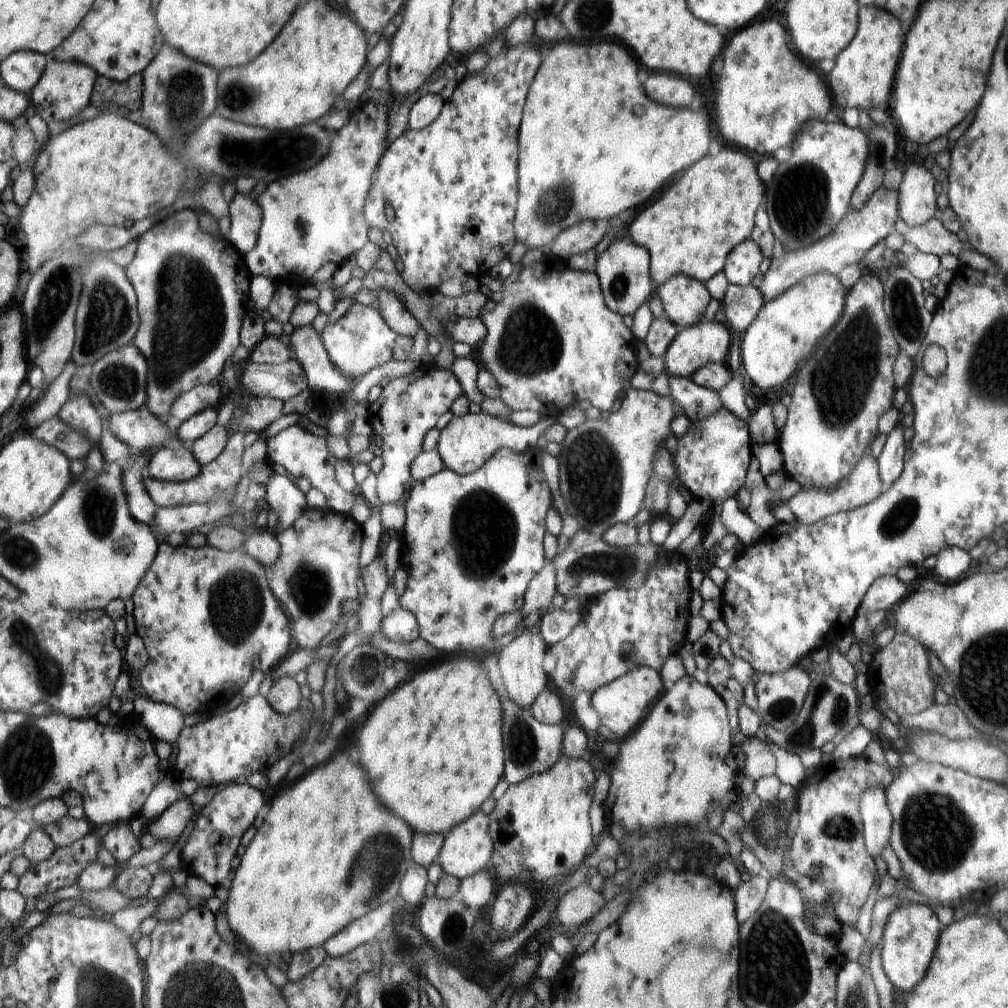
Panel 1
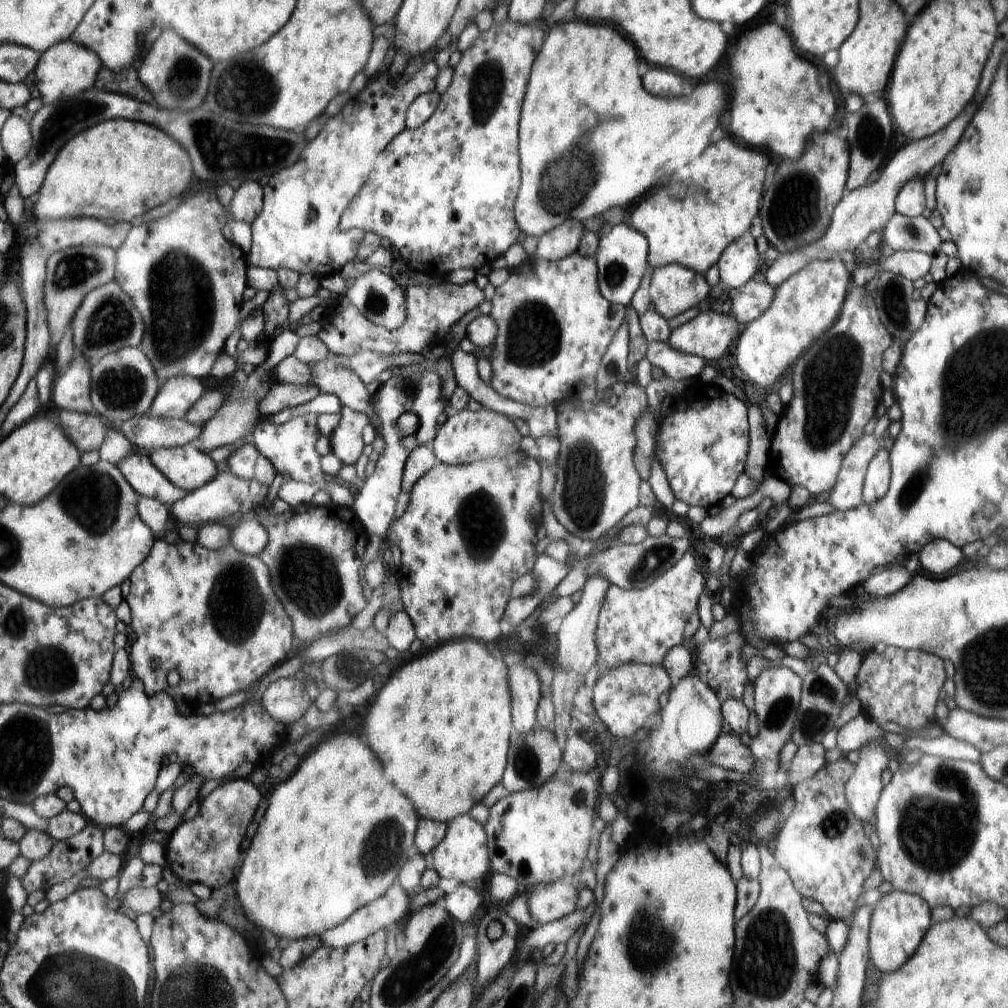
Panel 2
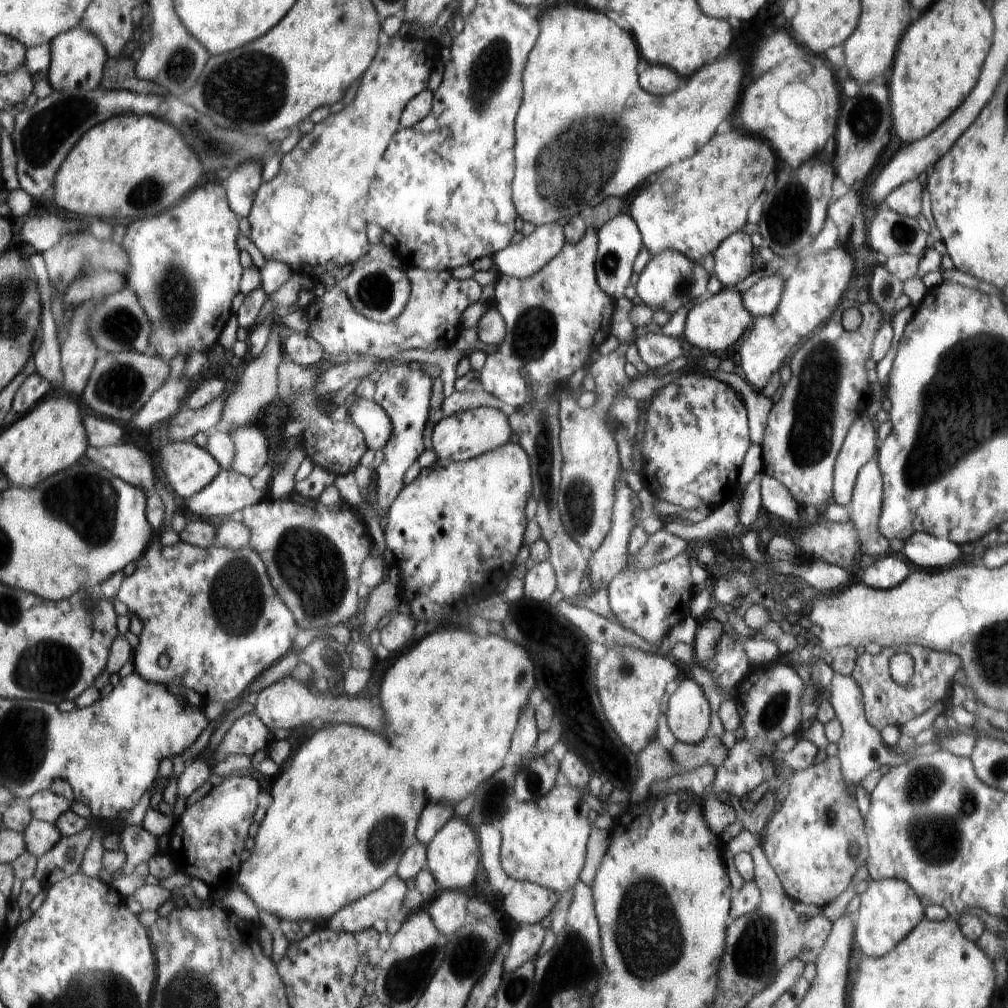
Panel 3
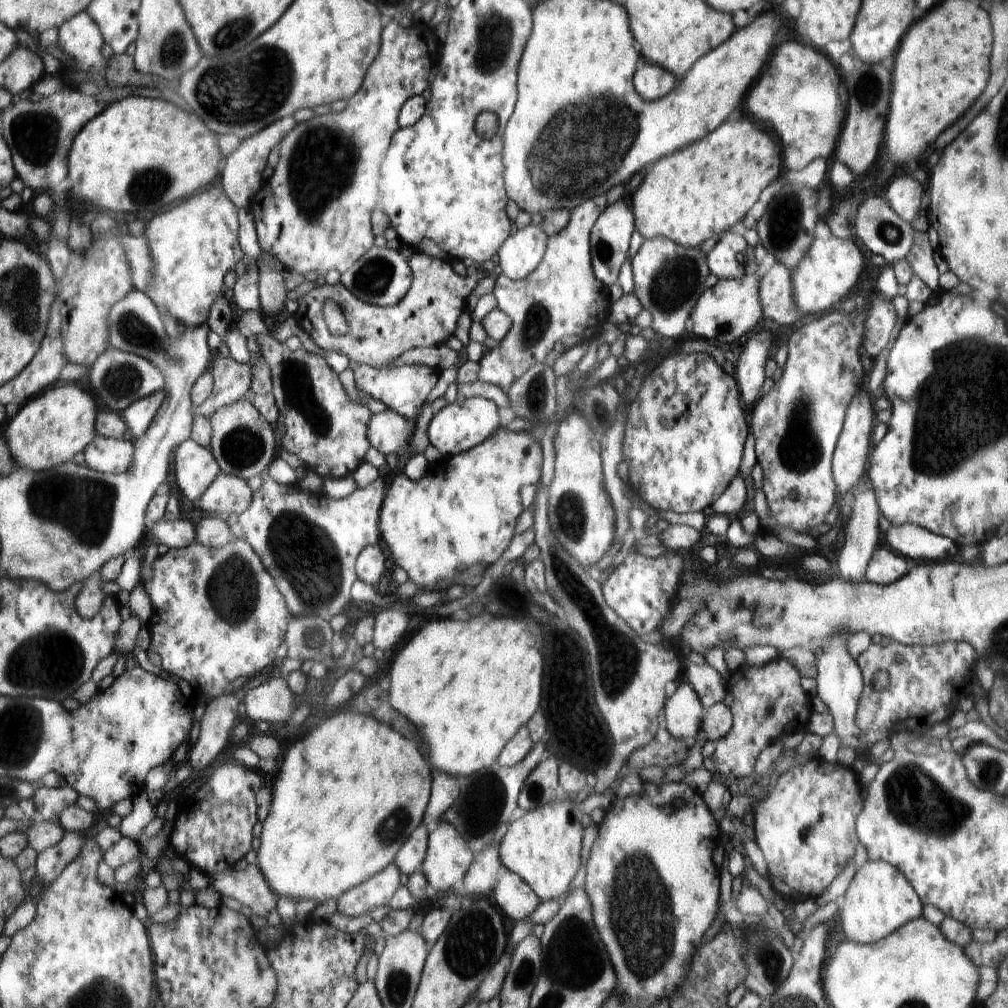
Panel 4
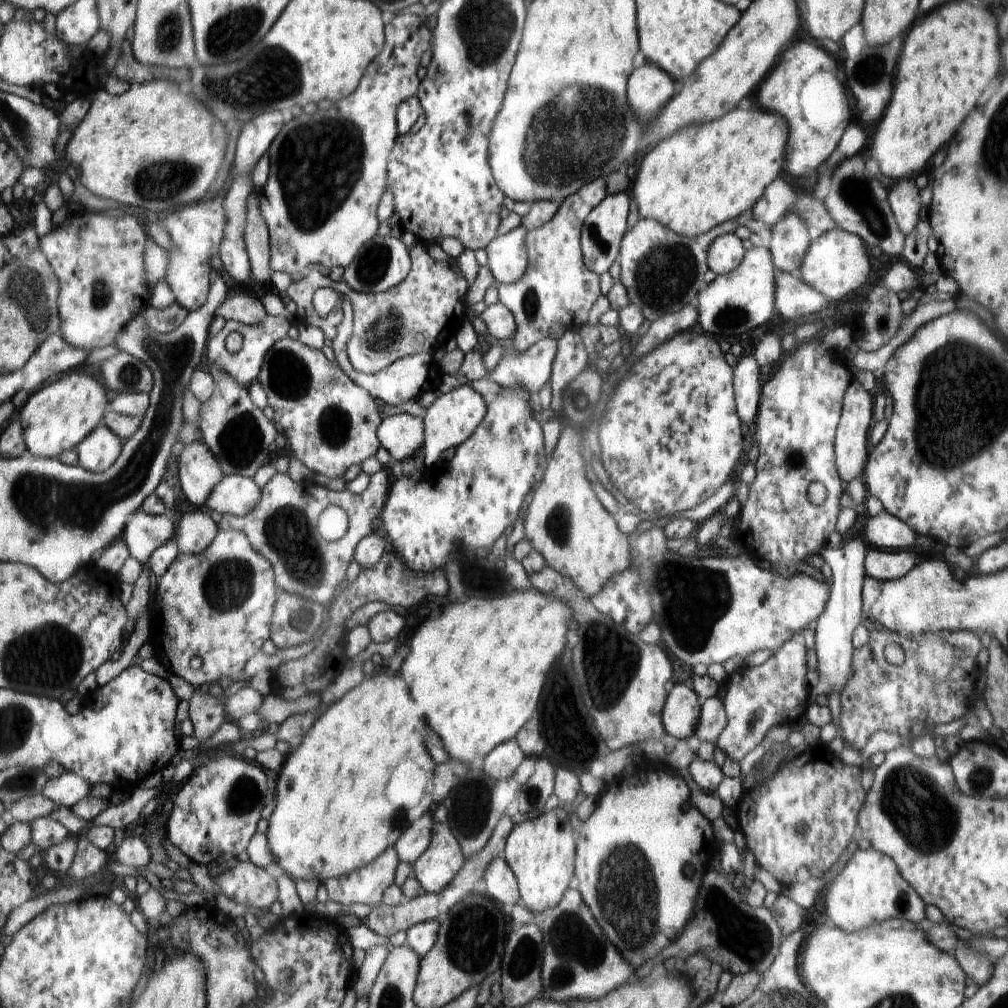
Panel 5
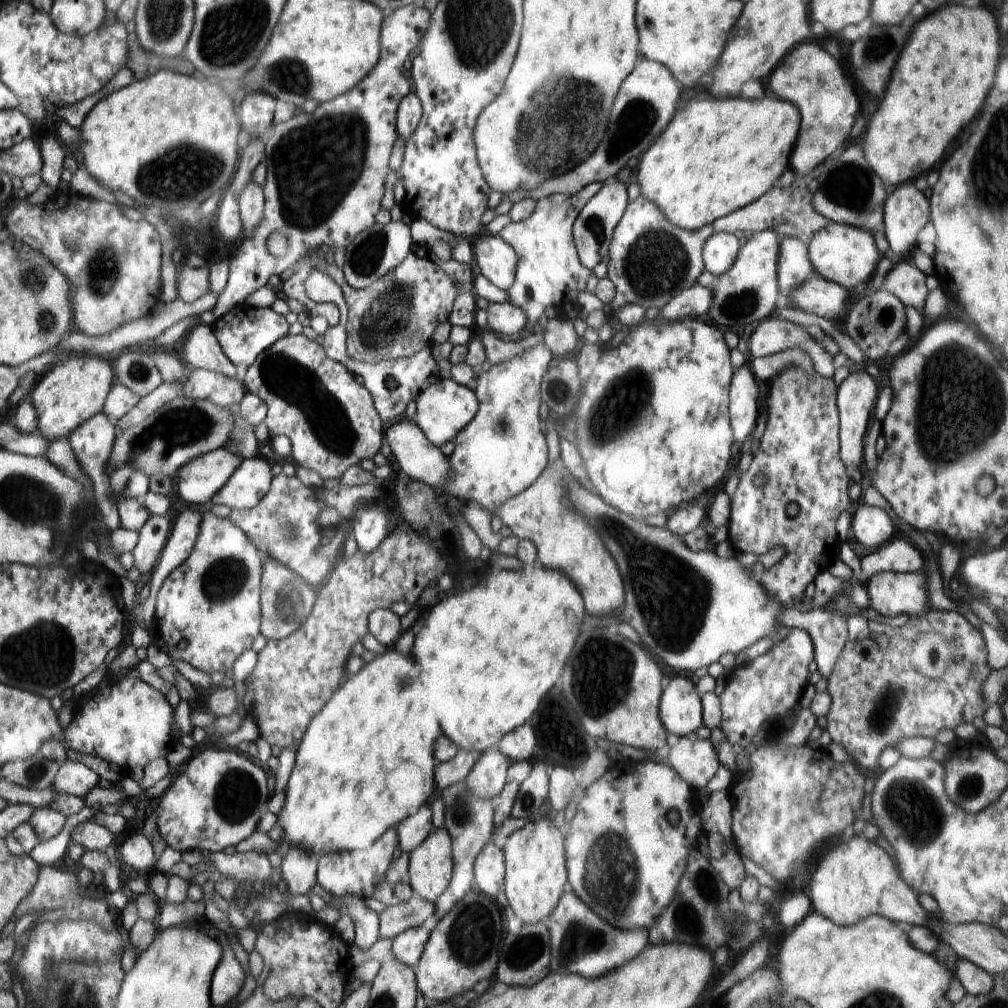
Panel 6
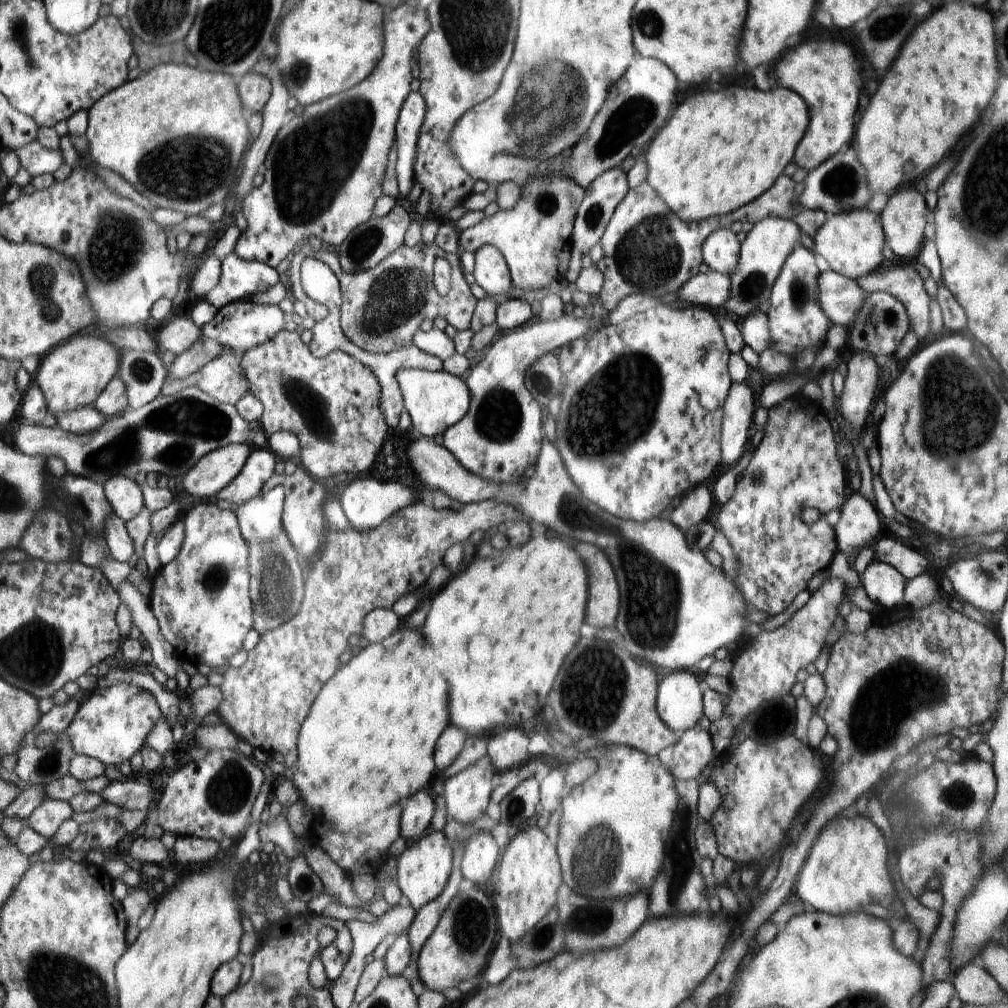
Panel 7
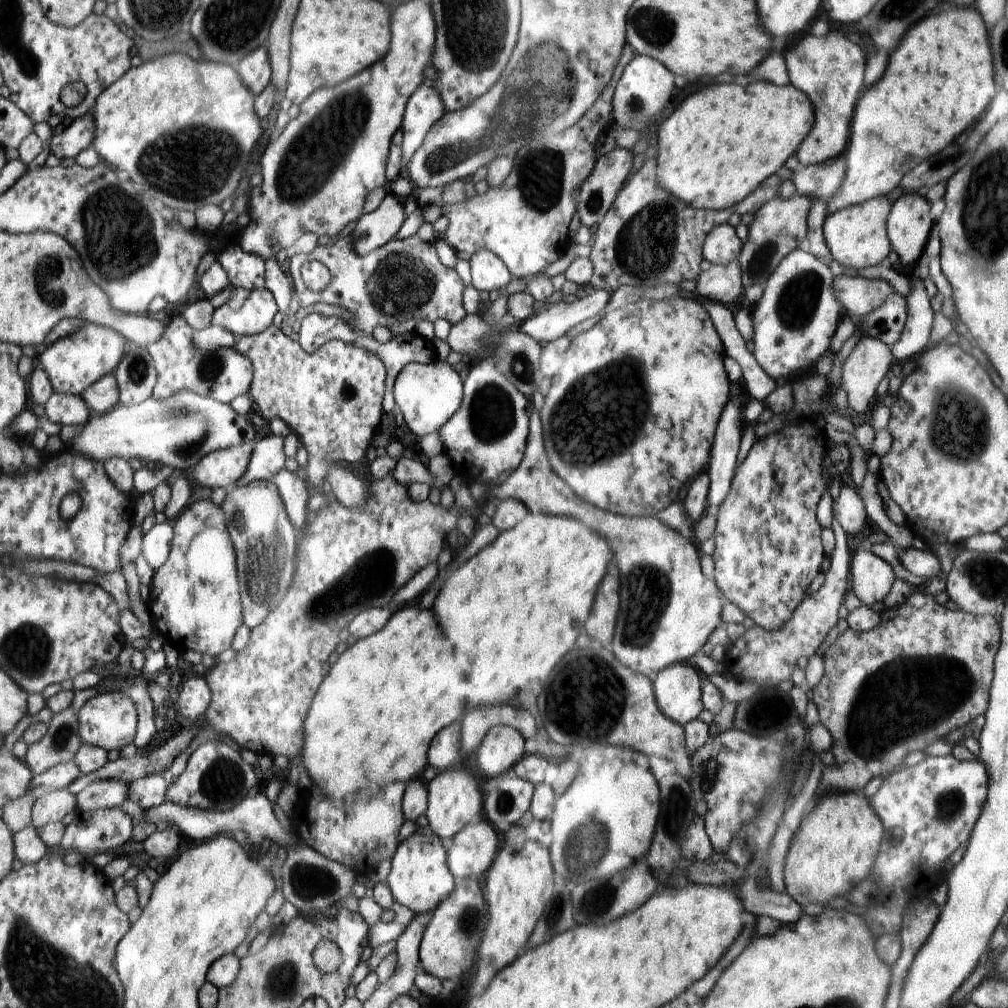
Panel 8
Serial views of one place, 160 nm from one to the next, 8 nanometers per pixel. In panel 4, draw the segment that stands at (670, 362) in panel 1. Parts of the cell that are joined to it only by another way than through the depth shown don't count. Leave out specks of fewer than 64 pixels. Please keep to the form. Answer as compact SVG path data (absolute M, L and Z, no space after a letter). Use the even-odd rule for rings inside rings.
M746 273L744 278L718 278L716 286L708 288L701 295L701 301L691 314L689 329L699 339L728 344L738 340L744 332L752 331L763 317L760 276L756 273Z

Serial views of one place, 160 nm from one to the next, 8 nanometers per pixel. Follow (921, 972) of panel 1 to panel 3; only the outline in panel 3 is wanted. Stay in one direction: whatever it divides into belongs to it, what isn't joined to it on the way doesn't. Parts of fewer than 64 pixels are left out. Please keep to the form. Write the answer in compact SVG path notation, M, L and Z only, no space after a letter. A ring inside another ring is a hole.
M869 879L867 890L860 896L860 908L854 915L854 944L856 952L867 957L886 956L894 947L906 938L906 935L925 917L925 907L919 896L903 880Z

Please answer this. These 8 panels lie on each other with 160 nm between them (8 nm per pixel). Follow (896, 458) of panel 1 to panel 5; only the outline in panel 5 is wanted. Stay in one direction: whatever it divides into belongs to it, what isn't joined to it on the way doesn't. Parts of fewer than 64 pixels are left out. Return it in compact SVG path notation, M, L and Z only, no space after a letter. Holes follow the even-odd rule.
M854 538L842 548L832 550L828 547L820 548L818 555L822 556L825 563L832 569L832 585L828 586L828 598L824 612L820 614L814 624L813 631L816 635L816 650L818 660L818 684L808 689L808 703L815 704L818 696L828 695L832 688L840 691L852 676L852 652L851 642L856 626L862 622L862 592L864 578L866 578L865 559L867 554L866 543L860 538Z

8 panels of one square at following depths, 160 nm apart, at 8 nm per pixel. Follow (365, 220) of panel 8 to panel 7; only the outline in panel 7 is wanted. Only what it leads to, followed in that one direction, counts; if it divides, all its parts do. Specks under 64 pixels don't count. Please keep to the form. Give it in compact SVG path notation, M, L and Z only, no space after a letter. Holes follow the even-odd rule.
M396 202L391 212L382 218L371 216L366 222L357 226L348 234L340 245L338 258L345 273L357 273L374 268L383 258L404 243L404 234L408 230L411 217L405 211L405 204Z

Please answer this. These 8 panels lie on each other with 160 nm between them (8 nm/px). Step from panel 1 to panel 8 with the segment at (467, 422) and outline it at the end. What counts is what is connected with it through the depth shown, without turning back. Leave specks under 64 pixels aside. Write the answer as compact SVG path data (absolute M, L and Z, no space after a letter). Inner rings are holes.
M435 358L430 364L410 363L401 370L394 386L394 396L405 423L416 436L438 433L461 408L464 381L446 361Z

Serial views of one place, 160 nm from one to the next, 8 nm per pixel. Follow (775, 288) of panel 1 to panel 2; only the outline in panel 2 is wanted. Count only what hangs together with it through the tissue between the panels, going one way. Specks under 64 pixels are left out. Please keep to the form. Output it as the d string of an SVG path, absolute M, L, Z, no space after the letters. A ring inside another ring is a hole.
M968 106L962 114L958 114L950 124L946 124L942 130L928 136L924 139L910 141L910 144L900 149L900 152L890 159L888 166L884 170L880 170L880 178L872 184L856 188L845 192L840 198L840 202L834 206L831 222L827 232L820 238L820 241L814 244L808 244L806 248L798 252L788 252L782 254L780 258L772 263L766 264L766 279L770 286L778 287L784 280L788 280L790 276L800 272L804 266L814 262L814 260L830 260L830 258L839 259L840 252L853 252L857 248L865 248L867 241L873 234L881 234L884 226L888 224L890 216L897 212L895 210L895 199L898 192L904 184L910 180L926 179L927 175L937 165L942 164L946 156L960 142L966 124L970 122L972 116L972 106Z

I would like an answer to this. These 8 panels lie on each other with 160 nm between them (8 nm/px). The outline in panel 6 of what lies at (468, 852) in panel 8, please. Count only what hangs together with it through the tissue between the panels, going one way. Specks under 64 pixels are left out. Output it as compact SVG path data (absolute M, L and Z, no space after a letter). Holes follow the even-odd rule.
M491 840L476 857L474 887L482 893L496 896L504 888L504 856Z

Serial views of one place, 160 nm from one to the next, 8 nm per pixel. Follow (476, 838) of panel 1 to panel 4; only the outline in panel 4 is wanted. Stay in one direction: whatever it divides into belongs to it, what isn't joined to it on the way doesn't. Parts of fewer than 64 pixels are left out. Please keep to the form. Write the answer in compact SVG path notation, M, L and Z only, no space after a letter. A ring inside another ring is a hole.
M443 819L429 831L427 852L420 872L426 878L428 884L432 885L439 894L449 893L450 888L458 880L465 878L468 873L470 864L472 864L472 852L469 842L462 838L457 828Z

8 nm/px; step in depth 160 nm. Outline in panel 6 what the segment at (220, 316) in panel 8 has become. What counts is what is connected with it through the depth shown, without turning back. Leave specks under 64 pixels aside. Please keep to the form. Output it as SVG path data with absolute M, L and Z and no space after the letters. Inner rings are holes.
M238 306L229 313L216 319L210 328L213 330L224 354L237 369L238 375L244 375L247 368L253 365L260 354L270 348L274 342L288 335L286 316L277 314L271 307Z

